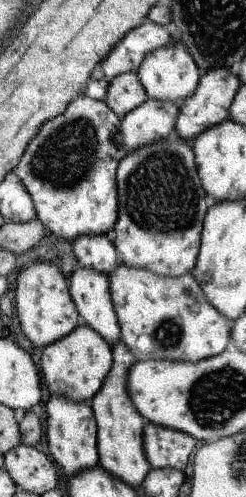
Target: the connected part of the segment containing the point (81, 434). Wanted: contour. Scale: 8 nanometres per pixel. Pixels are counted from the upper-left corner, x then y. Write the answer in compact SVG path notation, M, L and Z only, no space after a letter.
M51 394L46 408L46 412L48 412L46 432L50 456L54 458L54 462L58 462L62 472L67 476L76 476L78 472L90 470L99 464L97 422L94 418L92 400L72 402L64 396Z

